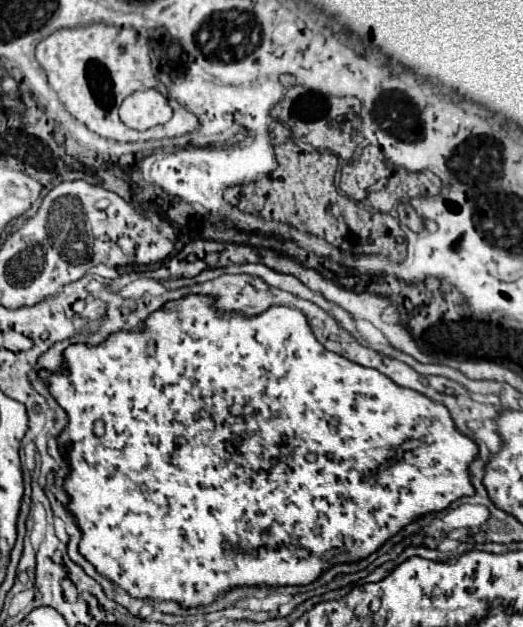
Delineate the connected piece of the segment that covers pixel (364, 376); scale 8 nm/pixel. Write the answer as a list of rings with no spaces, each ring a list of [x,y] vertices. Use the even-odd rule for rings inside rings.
[[[194,293],[192,297],[180,297],[180,301],[168,301],[164,309],[150,313],[136,331],[116,331],[98,345],[68,345],[62,351],[62,361],[68,373],[40,369],[38,377],[46,381],[50,395],[68,415],[68,425],[58,435],[58,447],[70,465],[70,473],[64,479],[64,491],[68,495],[66,509],[76,517],[78,529],[82,531],[78,551],[100,575],[120,585],[134,599],[178,601],[180,607],[192,609],[210,605],[216,597],[234,587],[310,585],[338,563],[366,559],[418,517],[444,511],[456,499],[476,493],[470,481],[470,463],[478,457],[478,445],[452,425],[448,409],[414,389],[396,385],[378,369],[356,365],[354,361],[324,349],[324,345],[316,341],[308,317],[300,309],[288,305],[272,305],[272,309],[256,313],[256,317],[244,317],[244,313],[220,313],[212,305],[212,297]],[[272,411],[278,413],[276,419],[272,418]],[[332,417],[338,417],[336,433],[330,433],[328,427]],[[98,419],[104,421],[106,433],[104,437],[94,439],[92,429]],[[236,433],[244,433],[240,451],[232,451],[230,447],[230,439],[234,439]],[[176,435],[186,435],[188,443],[176,447]],[[270,457],[278,457],[278,465],[268,473]],[[226,529],[238,529],[238,543],[232,545],[232,539],[226,537]]]

